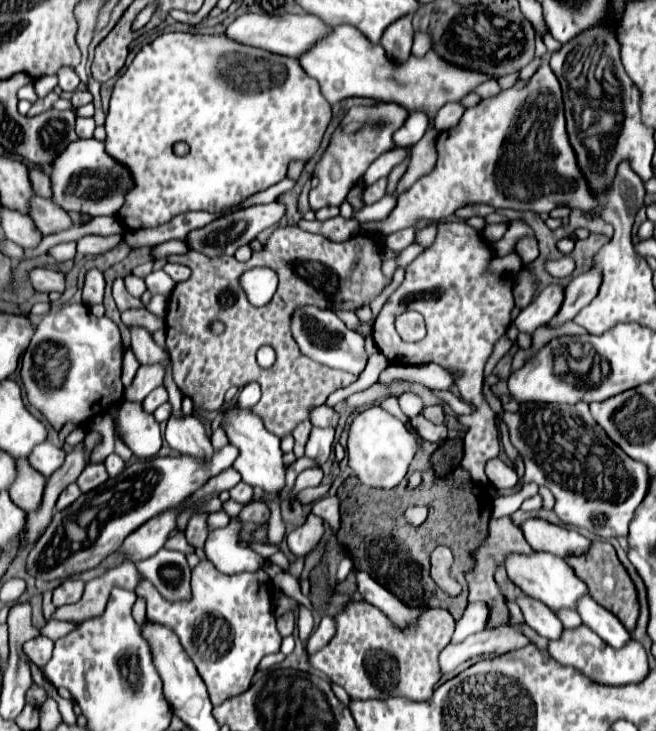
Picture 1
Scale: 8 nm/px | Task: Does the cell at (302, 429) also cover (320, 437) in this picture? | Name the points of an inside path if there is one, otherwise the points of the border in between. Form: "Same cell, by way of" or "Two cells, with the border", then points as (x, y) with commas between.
Two cells, with the border (304, 455), (305, 446), (309, 441), (312, 429), (314, 427)

